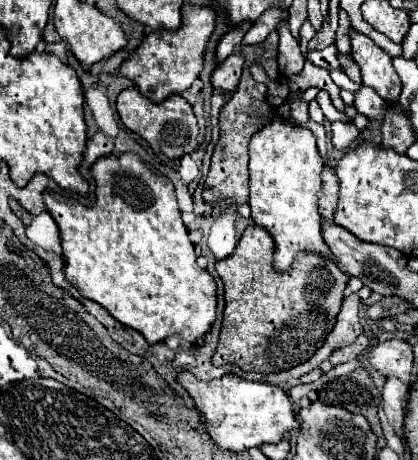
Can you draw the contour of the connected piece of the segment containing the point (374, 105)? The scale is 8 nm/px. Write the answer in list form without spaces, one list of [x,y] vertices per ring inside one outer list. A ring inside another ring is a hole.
[[[361,86],[353,96],[355,96],[357,112],[365,114],[367,118],[383,118],[385,116],[387,102],[377,92],[373,92],[373,88]]]

